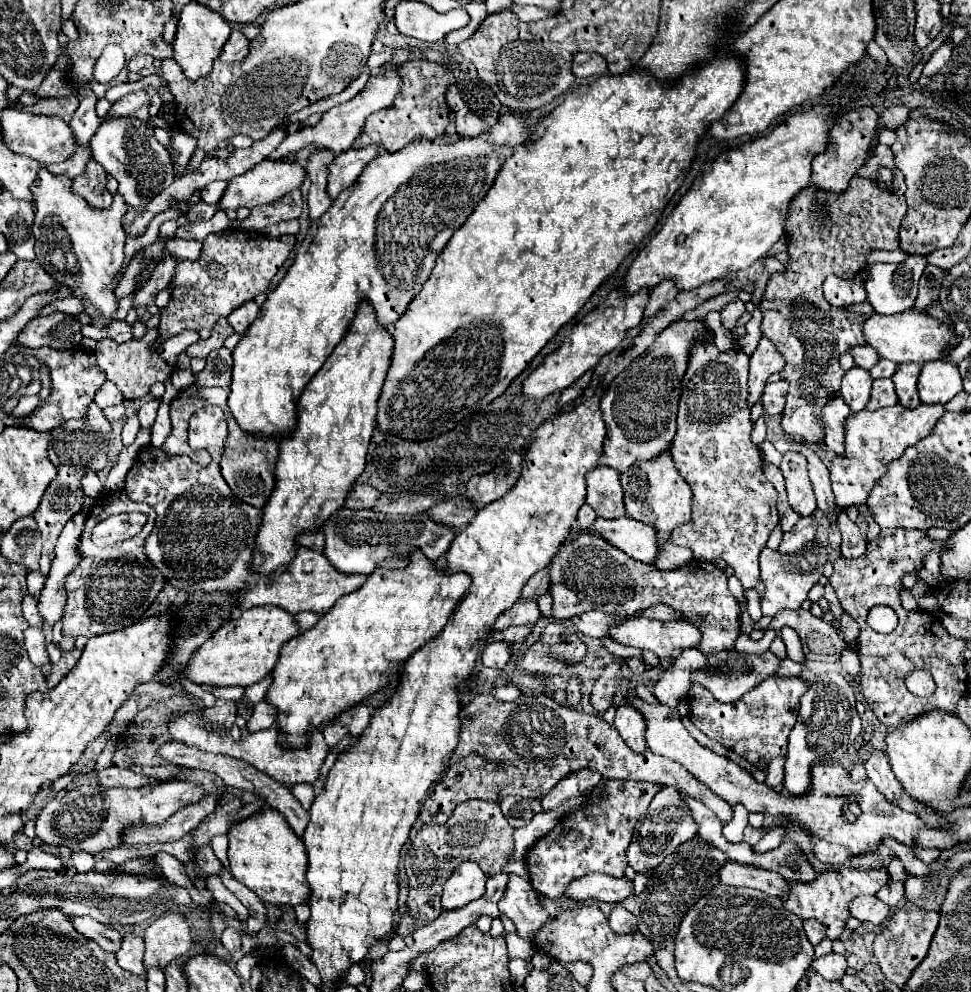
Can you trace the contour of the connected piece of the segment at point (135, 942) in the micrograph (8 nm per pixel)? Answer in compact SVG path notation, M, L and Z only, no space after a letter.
M125 934L123 936L123 944L121 950L115 954L117 956L117 964L137 976L145 976L145 968L143 968L143 952L145 952L145 944L143 938L139 934Z

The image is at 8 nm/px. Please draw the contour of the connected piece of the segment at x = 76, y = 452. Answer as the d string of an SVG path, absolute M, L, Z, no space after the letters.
M89 404L87 414L79 420L69 420L57 428L51 430L51 442L47 448L47 456L57 468L57 476L51 480L47 486L43 500L39 508L33 512L35 522L39 524L41 536L43 536L43 554L41 554L41 572L47 576L49 564L55 542L63 530L63 526L73 518L81 506L83 506L83 490L81 490L81 478L87 472L99 472L107 466L107 446L109 446L109 436L111 436L111 424L105 418L103 410L97 404Z

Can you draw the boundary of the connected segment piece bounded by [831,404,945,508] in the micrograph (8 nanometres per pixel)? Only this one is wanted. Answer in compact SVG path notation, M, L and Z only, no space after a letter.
M895 404L891 408L881 408L875 412L863 410L849 416L845 456L837 456L831 462L831 484L837 506L847 508L851 504L863 504L875 482L887 472L889 462L897 460L905 452L905 448L927 438L943 412L945 408L941 404L919 404L917 408L905 408L901 404Z

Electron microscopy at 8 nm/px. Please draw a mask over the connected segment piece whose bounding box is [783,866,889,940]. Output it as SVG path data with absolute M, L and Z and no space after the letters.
M843 866L841 870L835 872L823 872L819 874L813 882L795 882L791 884L791 896L787 900L783 900L785 908L793 914L797 914L799 918L815 918L821 920L823 926L827 928L827 938L835 940L841 936L845 920L849 918L849 902L861 894L871 894L875 896L879 888L883 888L887 884L887 872L885 870L857 870L857 868L849 868Z

